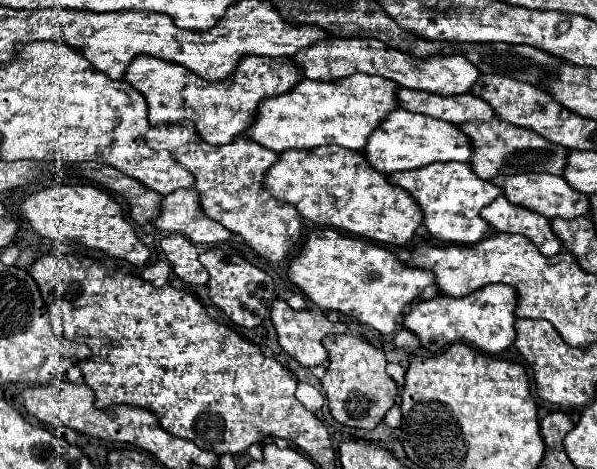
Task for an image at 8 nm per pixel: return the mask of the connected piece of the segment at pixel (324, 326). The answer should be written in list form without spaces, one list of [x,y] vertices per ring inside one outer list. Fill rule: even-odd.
[[[274,300],[270,318],[278,332],[278,342],[280,342],[282,350],[288,352],[302,366],[318,366],[328,360],[328,352],[322,346],[322,338],[326,334],[334,332],[334,324],[324,314],[316,314],[310,310],[292,310],[284,300]]]

